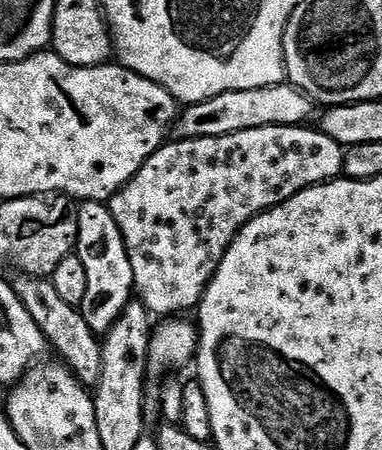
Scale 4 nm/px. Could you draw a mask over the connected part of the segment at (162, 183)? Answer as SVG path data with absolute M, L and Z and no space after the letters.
M271 126L270 128L252 128L246 132L236 132L234 136L198 136L196 138L181 138L178 144L166 143L160 151L156 152L148 162L137 172L136 176L125 185L124 189L117 193L111 201L111 211L119 230L125 239L133 270L133 287L140 303L154 317L173 318L176 312L185 312L188 308L196 309L213 281L213 276L219 270L221 259L229 250L229 245L237 239L241 229L250 224L256 216L263 212L269 212L273 208L279 208L295 198L300 192L306 192L308 188L315 188L317 184L327 184L331 180L338 179L345 170L346 149L337 144L325 132L316 127L298 126Z

